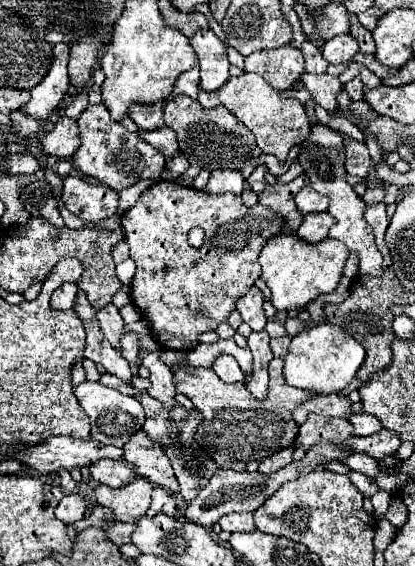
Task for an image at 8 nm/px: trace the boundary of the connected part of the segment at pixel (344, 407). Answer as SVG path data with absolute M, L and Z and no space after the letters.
M312 394L310 400L306 400L304 404L300 404L294 412L292 412L292 420L302 426L302 422L306 422L308 414L322 414L322 416L342 416L346 418L350 412L352 402L346 396L340 394Z

